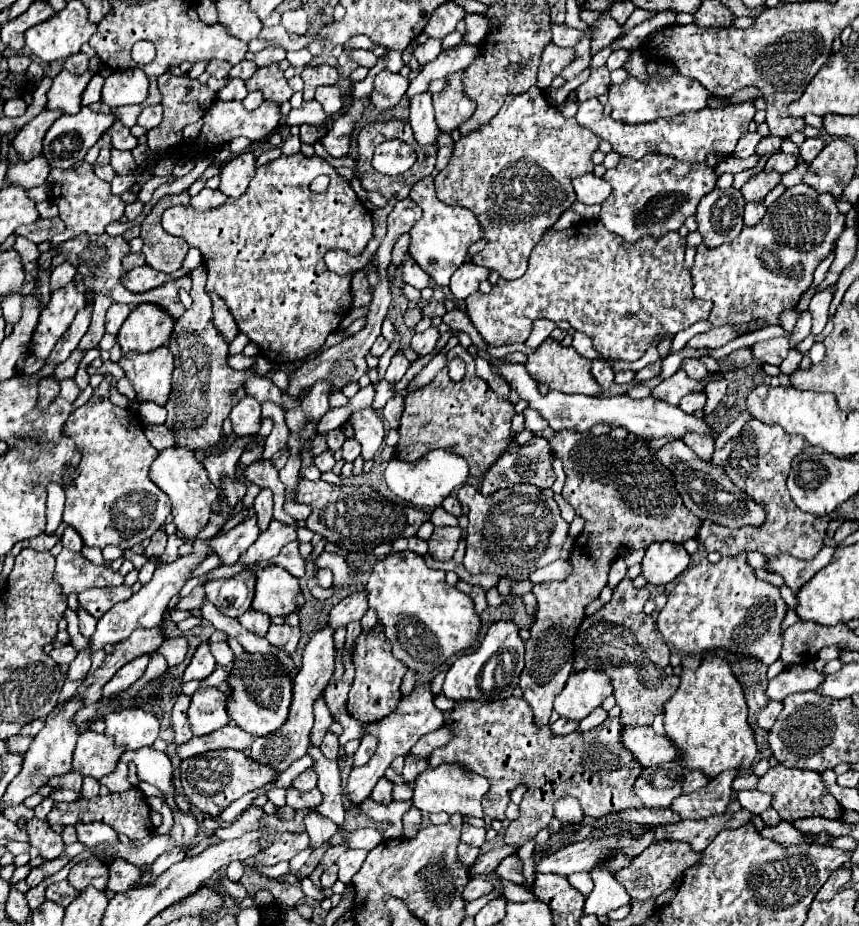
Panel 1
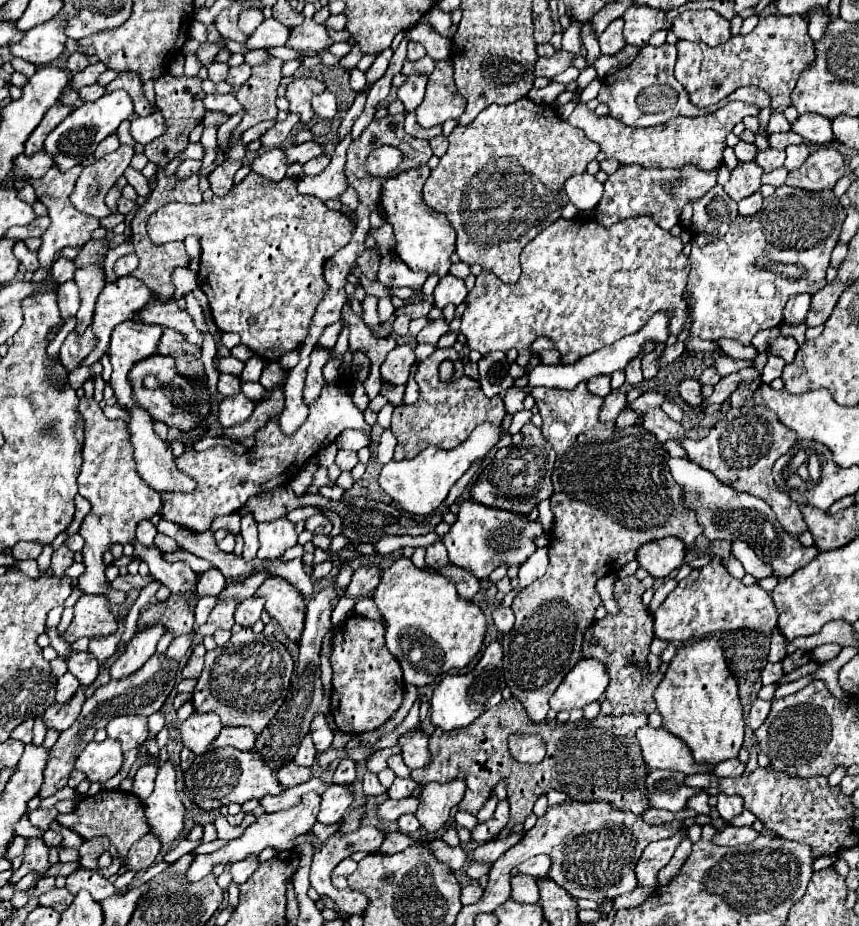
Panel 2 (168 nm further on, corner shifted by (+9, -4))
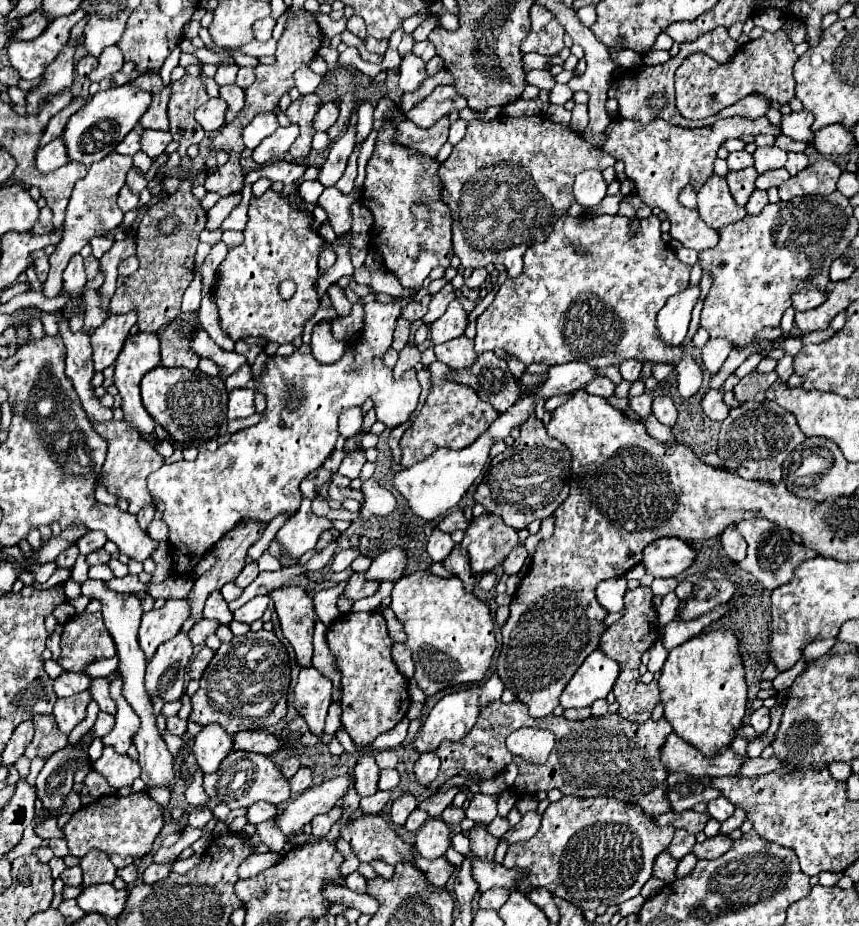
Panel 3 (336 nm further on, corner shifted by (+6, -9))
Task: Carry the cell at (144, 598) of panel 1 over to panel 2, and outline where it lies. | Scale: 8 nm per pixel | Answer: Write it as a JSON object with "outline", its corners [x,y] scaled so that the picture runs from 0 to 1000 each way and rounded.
{"outline":[[[77,728],[70,730],[68,739],[65,739],[65,758],[68,760],[79,760],[91,743],[93,743],[91,734],[77,734]]]}

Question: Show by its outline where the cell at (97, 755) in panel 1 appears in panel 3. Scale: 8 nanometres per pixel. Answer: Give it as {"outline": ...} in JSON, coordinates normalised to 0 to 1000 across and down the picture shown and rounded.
{"outline":[[[129,807],[120,809],[120,815],[106,824],[106,830],[113,833],[115,837],[120,837],[132,852],[139,852],[143,848],[153,848],[164,835],[159,822],[150,820],[148,815],[139,815]]]}

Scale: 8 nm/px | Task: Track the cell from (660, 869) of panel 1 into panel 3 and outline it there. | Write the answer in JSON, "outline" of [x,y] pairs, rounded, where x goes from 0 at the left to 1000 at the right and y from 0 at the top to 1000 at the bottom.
{"outline":[[[788,895],[783,908],[779,910],[779,917],[774,917],[774,919],[779,919],[781,925],[786,930],[790,930],[790,928],[795,928],[795,923],[800,923],[807,917],[807,913],[809,913],[809,902],[800,900],[797,895]]]}

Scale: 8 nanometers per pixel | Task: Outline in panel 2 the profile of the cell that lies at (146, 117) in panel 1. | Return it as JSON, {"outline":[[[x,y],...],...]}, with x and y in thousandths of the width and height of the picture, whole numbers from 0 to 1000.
{"outline":[[[179,121],[175,125],[156,125],[151,145],[161,156],[175,156],[179,149],[189,147],[193,143],[193,134],[186,121]]]}

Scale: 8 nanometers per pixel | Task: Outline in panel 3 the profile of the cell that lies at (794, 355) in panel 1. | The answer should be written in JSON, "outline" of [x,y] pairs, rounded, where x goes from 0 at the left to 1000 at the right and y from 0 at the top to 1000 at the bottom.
{"outline":[[[912,383],[907,390],[905,390],[905,396],[902,396],[905,405],[909,411],[916,411],[921,405],[923,405],[923,386],[921,383]]]}

